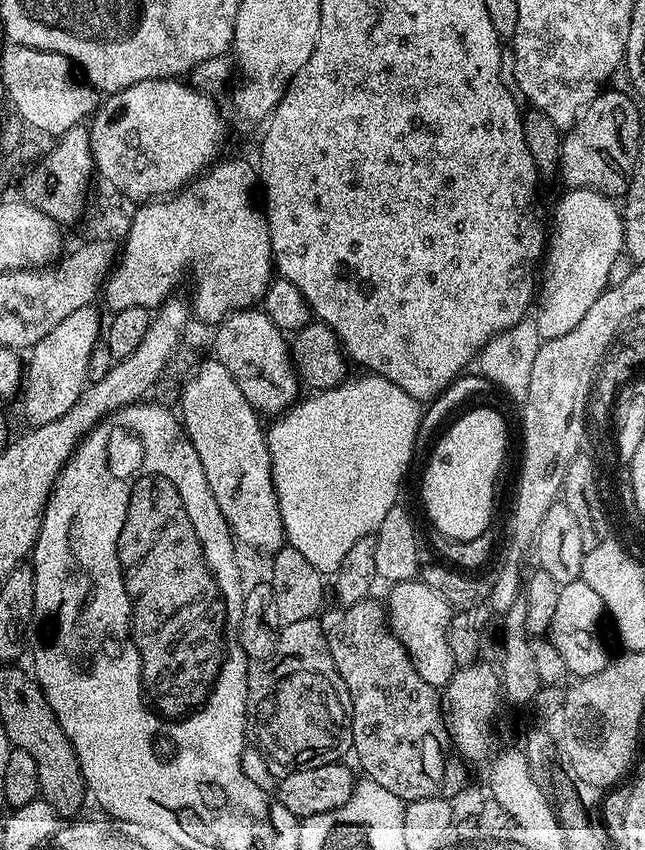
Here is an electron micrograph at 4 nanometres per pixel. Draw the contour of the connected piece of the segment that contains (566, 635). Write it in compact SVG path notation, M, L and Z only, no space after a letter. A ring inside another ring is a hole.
M578 579L561 587L556 613L548 627L547 639L552 641L554 650L562 654L562 659L566 661L568 671L573 677L598 674L610 661L604 636L600 633L603 624L606 624L606 613L602 598L598 598L598 593L591 586L586 586L583 579Z

